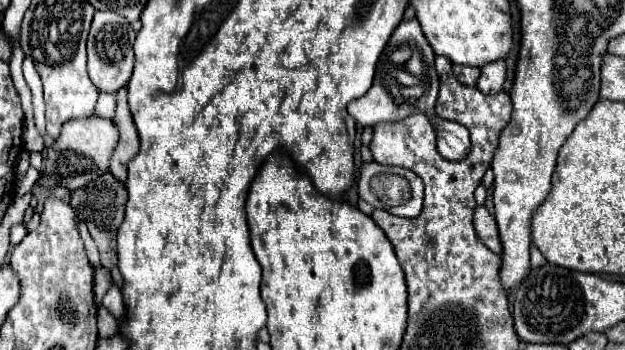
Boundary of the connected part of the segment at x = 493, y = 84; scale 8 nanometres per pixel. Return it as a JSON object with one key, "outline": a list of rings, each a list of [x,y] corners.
{"outline":[[[498,60],[498,62],[490,62],[490,66],[482,66],[480,68],[480,78],[478,78],[478,90],[482,90],[484,94],[494,94],[502,90],[502,84],[506,80],[506,62]]]}

